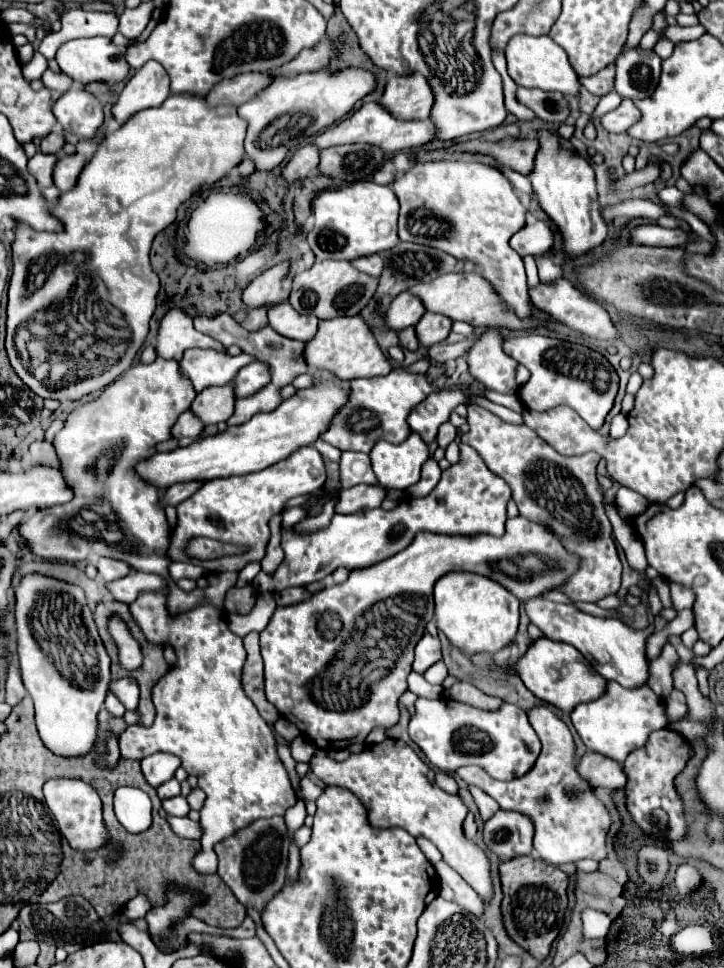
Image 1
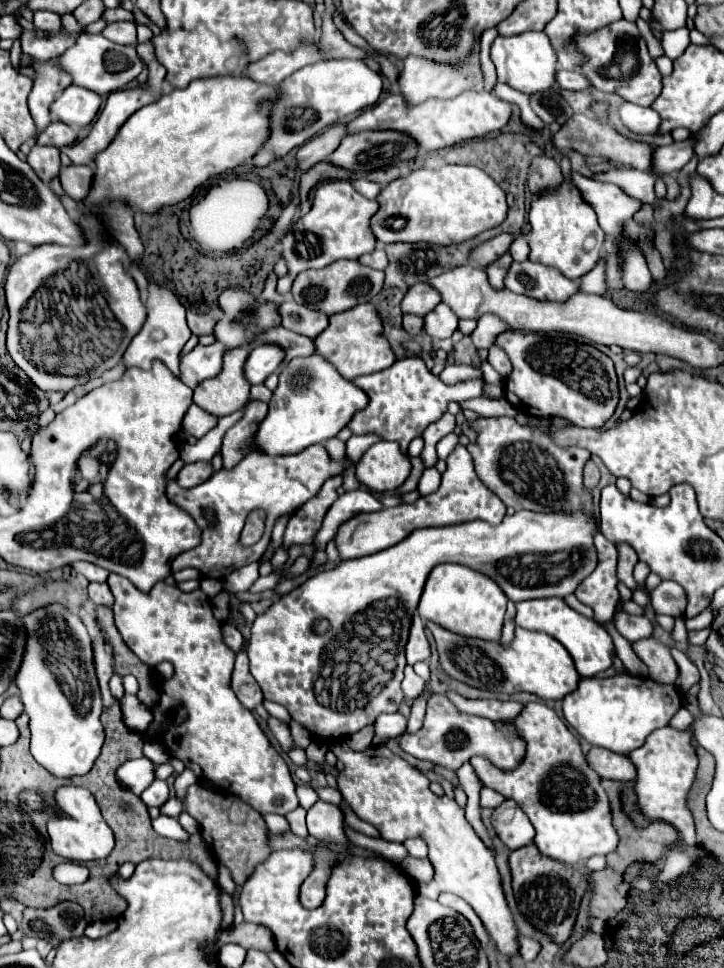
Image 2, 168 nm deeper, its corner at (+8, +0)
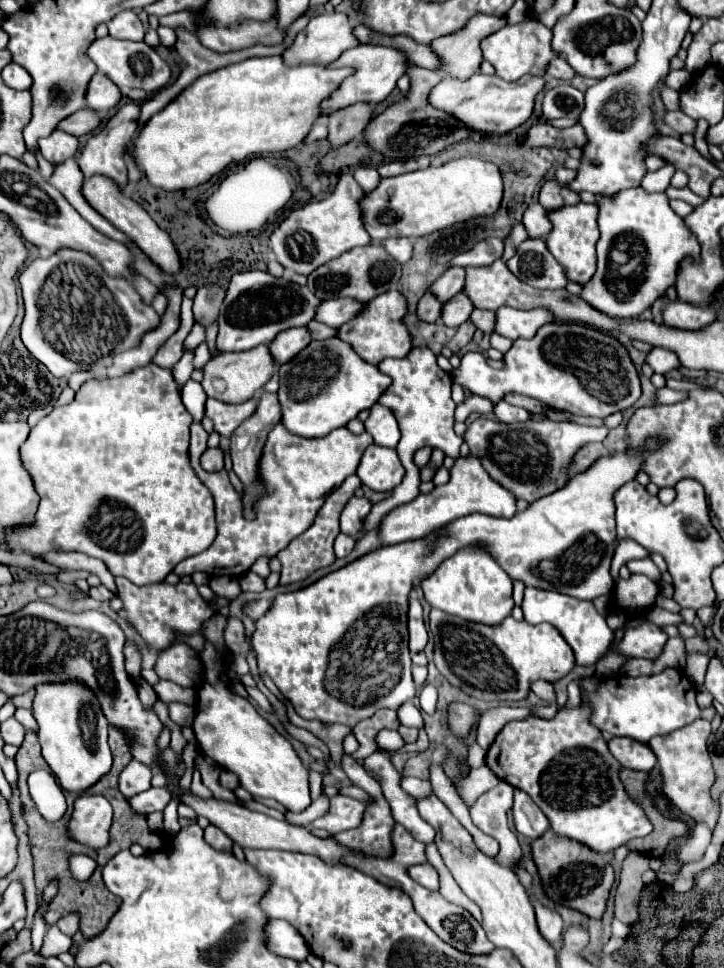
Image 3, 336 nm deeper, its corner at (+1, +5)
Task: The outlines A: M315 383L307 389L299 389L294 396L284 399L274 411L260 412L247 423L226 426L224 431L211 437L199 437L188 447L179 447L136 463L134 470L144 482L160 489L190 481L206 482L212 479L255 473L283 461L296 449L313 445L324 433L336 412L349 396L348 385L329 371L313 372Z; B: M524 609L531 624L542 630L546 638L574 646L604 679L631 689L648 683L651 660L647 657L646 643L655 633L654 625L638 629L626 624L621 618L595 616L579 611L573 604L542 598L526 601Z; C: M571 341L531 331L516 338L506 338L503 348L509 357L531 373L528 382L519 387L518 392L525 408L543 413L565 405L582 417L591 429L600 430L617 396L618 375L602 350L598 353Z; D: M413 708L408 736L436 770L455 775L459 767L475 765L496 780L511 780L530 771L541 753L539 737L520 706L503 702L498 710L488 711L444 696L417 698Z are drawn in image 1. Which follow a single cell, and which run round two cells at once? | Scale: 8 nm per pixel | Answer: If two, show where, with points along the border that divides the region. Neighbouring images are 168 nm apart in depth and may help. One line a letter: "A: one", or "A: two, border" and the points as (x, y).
A: one
B: one
C: one
D: one

